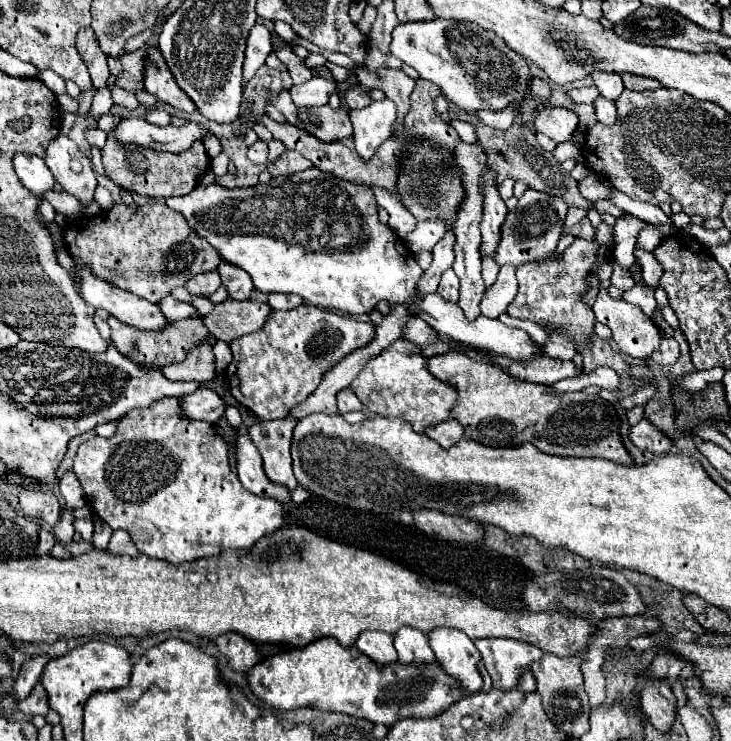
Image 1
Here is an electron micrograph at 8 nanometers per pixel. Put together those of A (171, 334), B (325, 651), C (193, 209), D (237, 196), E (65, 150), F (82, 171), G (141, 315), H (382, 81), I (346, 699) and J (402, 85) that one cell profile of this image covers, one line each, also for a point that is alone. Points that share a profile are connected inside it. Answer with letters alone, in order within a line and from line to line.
A
B I
C D
E F
G
H J

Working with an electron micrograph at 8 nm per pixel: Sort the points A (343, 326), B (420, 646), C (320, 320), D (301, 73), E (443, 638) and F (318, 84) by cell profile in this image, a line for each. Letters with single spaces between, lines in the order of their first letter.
A C
B
D
E
F

